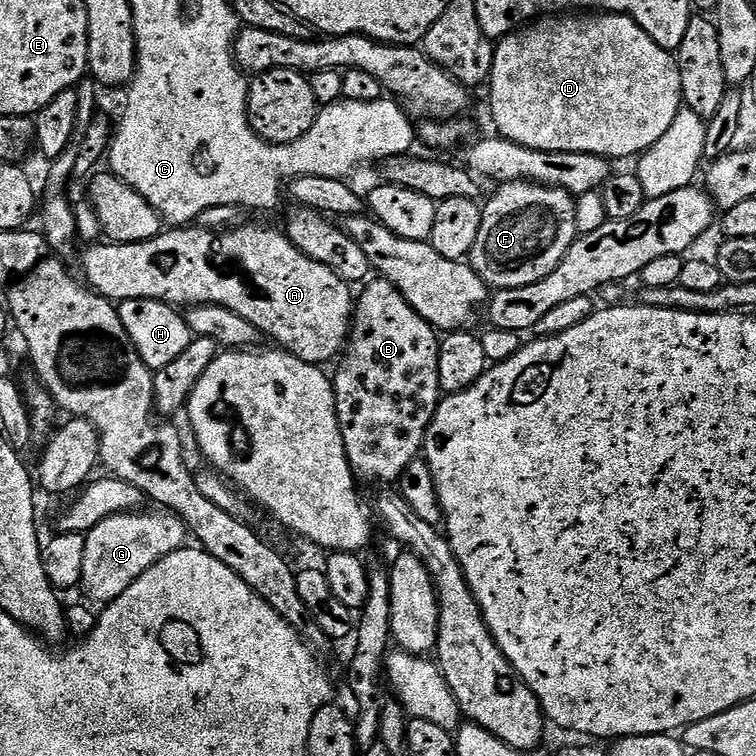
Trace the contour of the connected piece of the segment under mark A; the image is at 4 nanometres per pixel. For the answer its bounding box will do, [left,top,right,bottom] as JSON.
[82,222,354,365]

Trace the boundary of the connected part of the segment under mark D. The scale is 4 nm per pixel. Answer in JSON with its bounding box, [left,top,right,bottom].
[486,14,684,158]

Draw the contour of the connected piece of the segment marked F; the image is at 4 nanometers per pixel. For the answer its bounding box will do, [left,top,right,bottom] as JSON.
[470,180,575,289]

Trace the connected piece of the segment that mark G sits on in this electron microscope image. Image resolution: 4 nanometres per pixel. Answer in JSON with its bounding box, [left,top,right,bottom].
[82,510,189,606]

